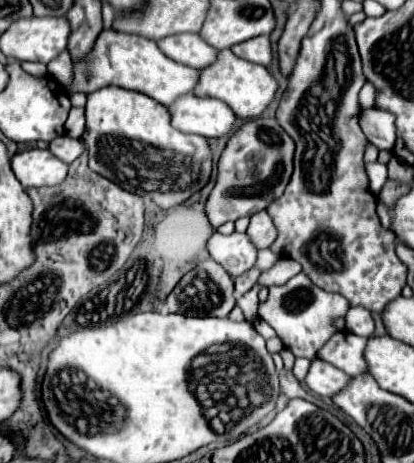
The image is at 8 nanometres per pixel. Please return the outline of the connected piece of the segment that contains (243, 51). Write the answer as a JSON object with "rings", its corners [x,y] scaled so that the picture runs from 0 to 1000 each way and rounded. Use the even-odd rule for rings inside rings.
{"rings":[[[618,78],[609,86],[594,86],[589,95],[570,95],[560,104],[560,112],[614,138],[652,143],[652,134],[657,134],[657,99],[652,99],[647,78]]]}

